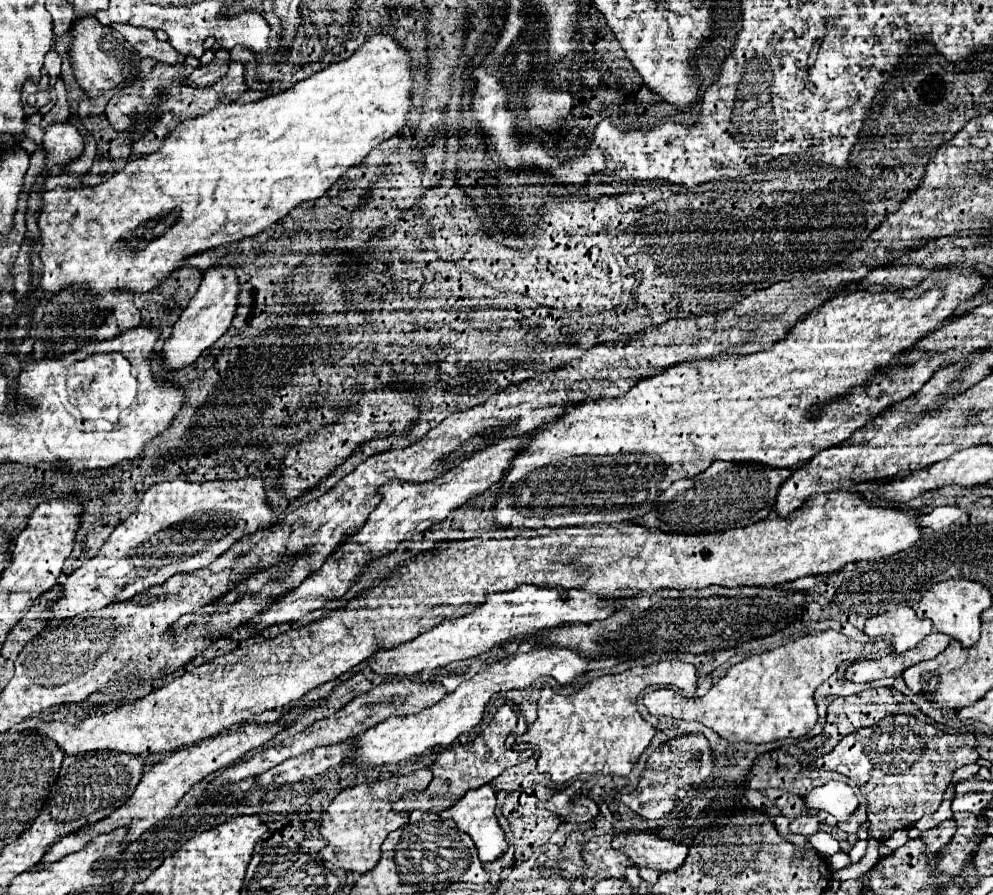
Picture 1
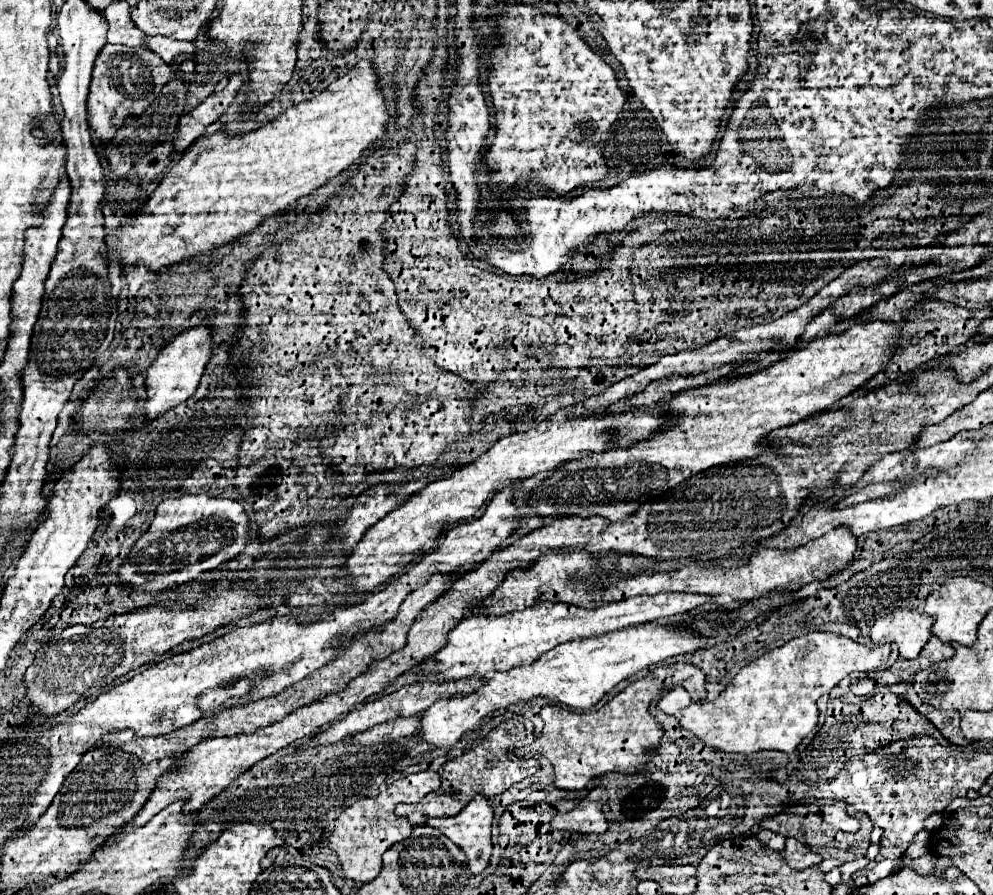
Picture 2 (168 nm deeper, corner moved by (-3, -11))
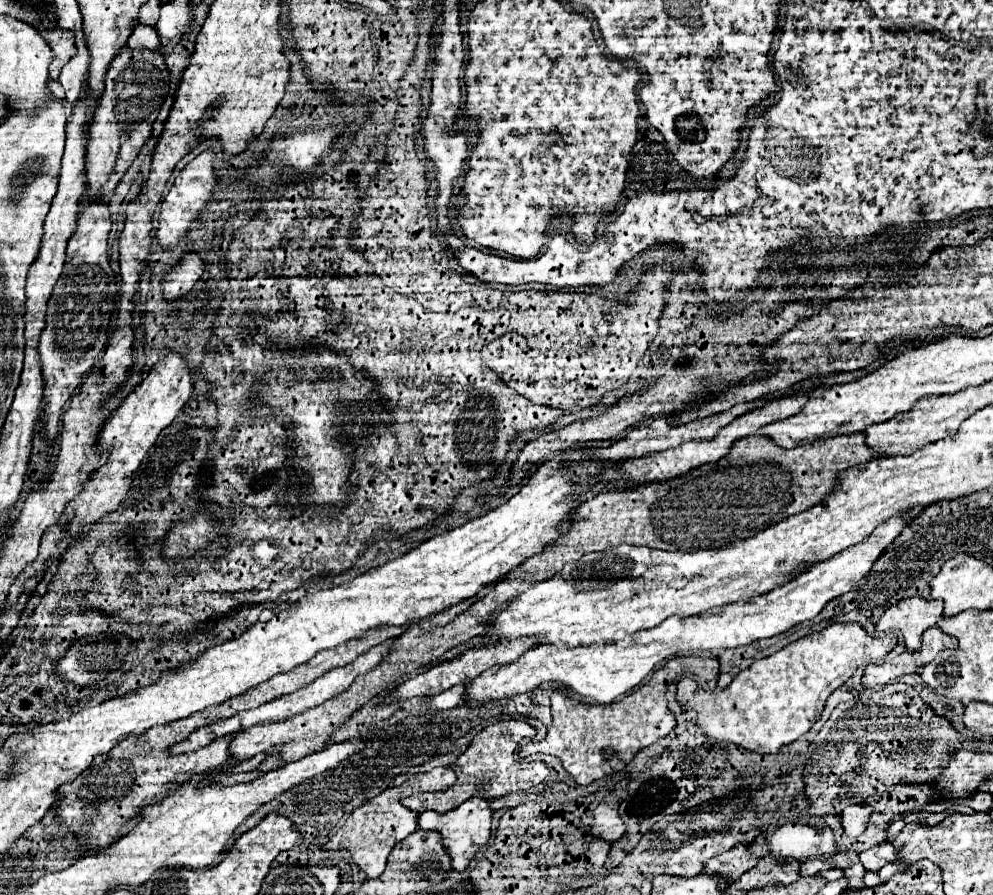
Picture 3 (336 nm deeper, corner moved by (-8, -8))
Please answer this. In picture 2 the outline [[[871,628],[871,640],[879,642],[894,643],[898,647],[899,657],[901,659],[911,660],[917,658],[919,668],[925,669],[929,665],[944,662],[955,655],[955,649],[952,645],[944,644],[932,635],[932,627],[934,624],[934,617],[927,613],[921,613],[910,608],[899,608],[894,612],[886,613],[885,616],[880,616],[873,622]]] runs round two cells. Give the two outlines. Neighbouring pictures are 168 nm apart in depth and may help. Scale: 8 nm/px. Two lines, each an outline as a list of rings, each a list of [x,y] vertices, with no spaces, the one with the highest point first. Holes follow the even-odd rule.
[[[899,608],[886,613],[873,622],[871,640],[894,643],[901,659],[911,660],[920,656],[921,649],[932,635],[934,617],[910,608]]]
[[[931,635],[928,644],[925,644],[924,648],[921,649],[917,664],[919,664],[919,668],[925,669],[931,664],[949,660],[954,655],[955,649],[952,648],[952,645],[944,644],[937,636]]]

